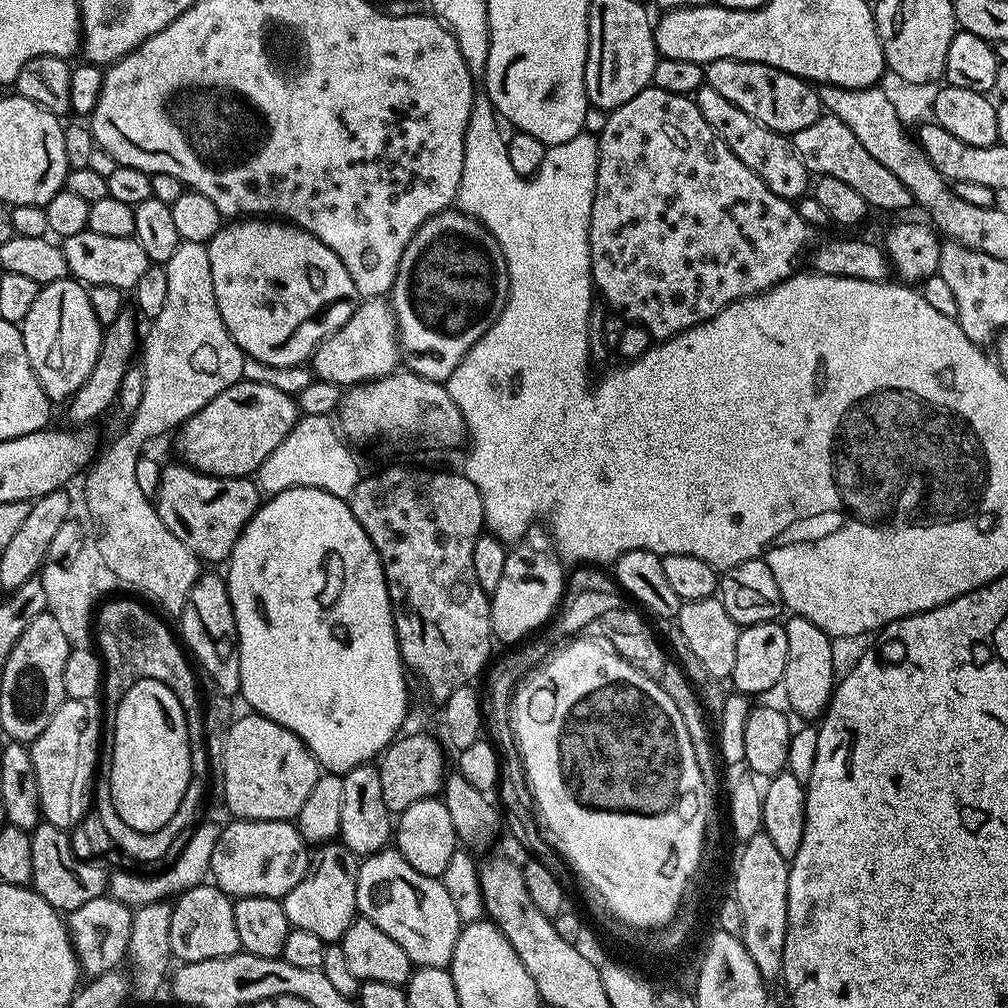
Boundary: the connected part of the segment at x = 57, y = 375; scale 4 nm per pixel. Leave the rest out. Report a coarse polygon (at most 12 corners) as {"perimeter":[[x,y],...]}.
{"perimeter":[[75,278],[40,289],[22,325],[48,399],[100,357],[102,325]]}

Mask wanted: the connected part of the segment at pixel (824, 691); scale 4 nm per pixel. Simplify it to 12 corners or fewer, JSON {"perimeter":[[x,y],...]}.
{"perimeter":[[789,615],[782,689],[812,722],[829,707],[833,641]]}

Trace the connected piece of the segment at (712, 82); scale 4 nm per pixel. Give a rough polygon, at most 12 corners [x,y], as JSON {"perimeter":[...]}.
{"perimeter":[[722,58],[707,87],[775,132],[822,114],[809,81],[774,66]]}

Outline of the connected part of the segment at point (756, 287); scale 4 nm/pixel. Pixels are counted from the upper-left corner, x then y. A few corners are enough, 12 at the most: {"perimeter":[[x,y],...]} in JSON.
{"perimeter":[[692,96],[598,133],[607,307],[669,340],[793,275],[812,225]]}

